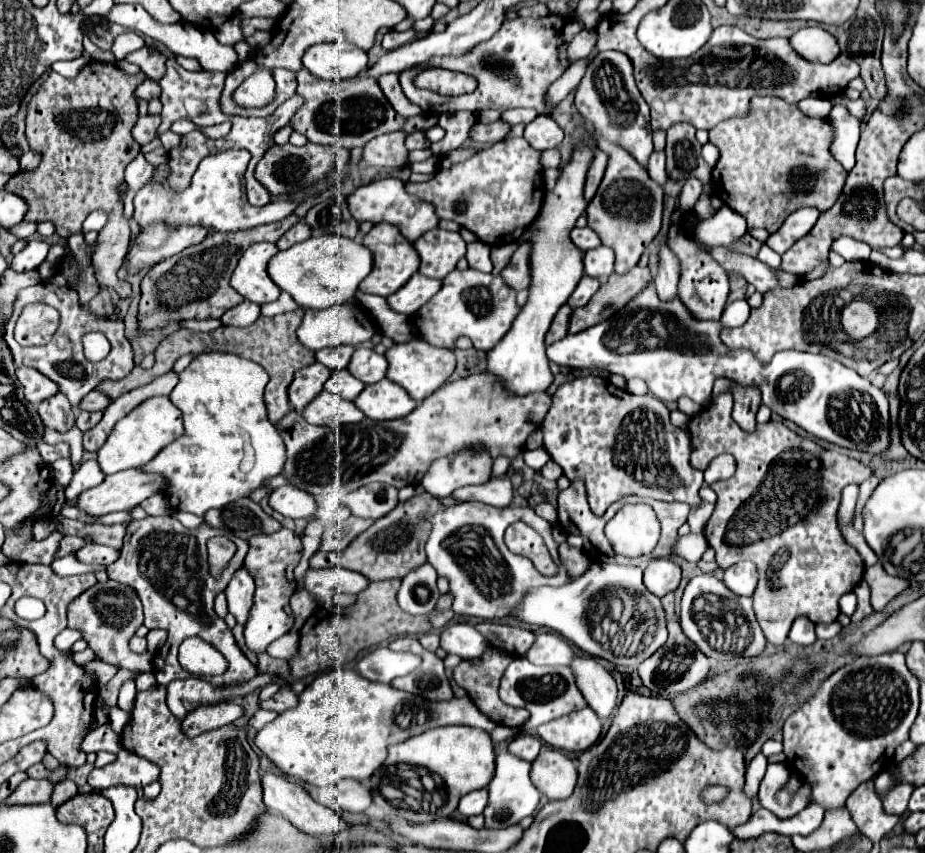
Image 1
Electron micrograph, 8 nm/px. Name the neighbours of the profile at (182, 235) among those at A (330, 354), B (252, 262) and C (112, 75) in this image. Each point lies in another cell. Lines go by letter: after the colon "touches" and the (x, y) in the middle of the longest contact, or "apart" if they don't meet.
A: apart
B: apart
C: touches (126, 254)

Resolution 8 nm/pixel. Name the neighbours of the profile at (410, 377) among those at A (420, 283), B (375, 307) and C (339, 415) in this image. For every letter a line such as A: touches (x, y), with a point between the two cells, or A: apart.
A: apart
B: touches (406, 341)
C: apart

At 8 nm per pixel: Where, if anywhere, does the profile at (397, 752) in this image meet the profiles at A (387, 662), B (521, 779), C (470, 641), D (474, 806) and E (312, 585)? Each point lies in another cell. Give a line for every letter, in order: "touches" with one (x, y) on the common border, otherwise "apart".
A: apart
B: touches (495, 768)
C: apart
D: touches (467, 793)
E: apart

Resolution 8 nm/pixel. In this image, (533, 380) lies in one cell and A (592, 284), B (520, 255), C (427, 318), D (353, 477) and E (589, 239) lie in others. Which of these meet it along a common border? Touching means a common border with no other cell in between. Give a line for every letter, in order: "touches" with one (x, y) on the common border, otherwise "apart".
A: touches (574, 288)
B: touches (530, 267)
C: touches (507, 331)
D: touches (508, 390)
E: touches (573, 243)

